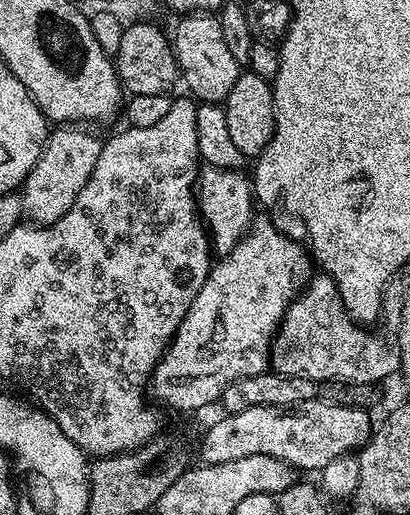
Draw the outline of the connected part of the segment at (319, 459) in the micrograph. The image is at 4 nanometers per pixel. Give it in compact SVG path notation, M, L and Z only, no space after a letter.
M316 397L297 403L294 407L266 407L257 405L253 409L241 409L241 413L224 414L203 435L203 444L199 447L200 460L203 463L220 463L221 461L237 461L237 457L253 457L253 453L265 453L265 457L277 457L300 472L318 473L329 461L342 459L348 453L355 453L373 434L373 422L366 410L361 407L342 407L336 403L325 403Z

